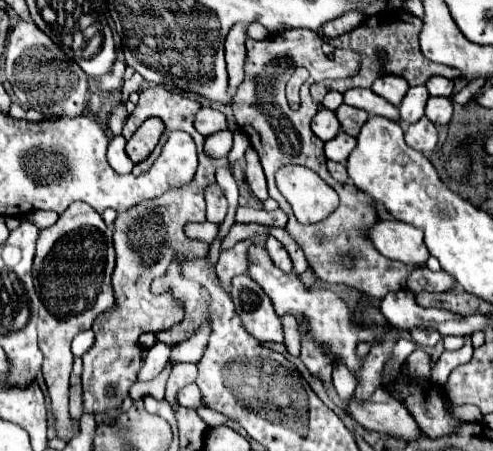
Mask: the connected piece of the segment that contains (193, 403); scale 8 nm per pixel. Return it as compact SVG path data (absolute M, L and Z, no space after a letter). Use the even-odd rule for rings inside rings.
M188 384L188 386L184 386L182 390L178 390L176 400L178 400L178 404L182 404L182 406L186 406L186 408L194 408L194 410L202 406L202 400L200 400L198 386L196 386L196 384Z

